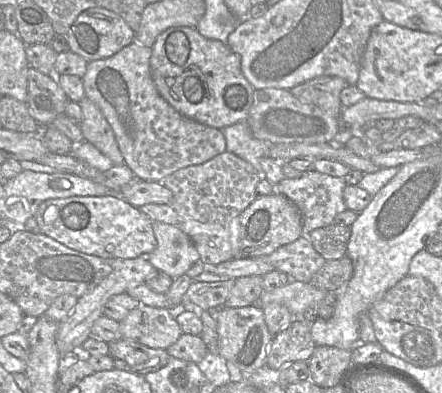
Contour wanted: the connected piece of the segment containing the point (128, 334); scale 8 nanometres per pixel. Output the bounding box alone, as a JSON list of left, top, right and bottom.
[119,304,183,350]

